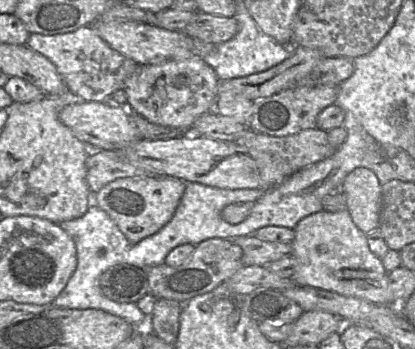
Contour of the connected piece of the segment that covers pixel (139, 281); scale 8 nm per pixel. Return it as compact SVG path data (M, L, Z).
M118 264L103 272L98 285L102 293L118 303L136 303L149 292L145 269Z

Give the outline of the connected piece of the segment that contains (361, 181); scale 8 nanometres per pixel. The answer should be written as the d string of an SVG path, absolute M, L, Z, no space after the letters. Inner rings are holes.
M356 168L342 183L347 210L353 223L365 234L379 229L381 185L376 175L365 168Z

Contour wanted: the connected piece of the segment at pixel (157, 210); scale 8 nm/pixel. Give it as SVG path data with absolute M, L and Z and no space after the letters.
M134 176L117 179L93 194L92 203L104 210L131 244L151 236L173 217L186 182L172 176Z

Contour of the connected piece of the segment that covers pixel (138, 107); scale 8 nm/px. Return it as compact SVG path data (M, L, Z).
M198 53L189 59L170 59L158 64L138 65L124 83L126 107L131 113L141 115L151 123L185 133L191 131L199 116L213 110L218 82L214 69Z

